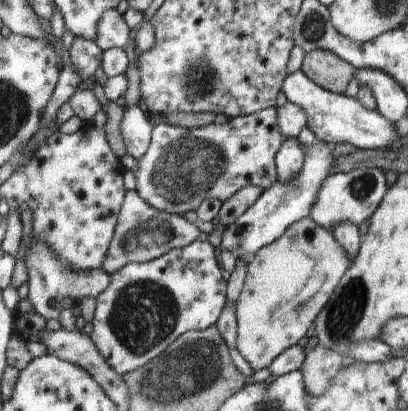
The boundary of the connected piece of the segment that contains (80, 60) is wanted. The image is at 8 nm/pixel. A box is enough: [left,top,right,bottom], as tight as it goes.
[69,37,103,80]

